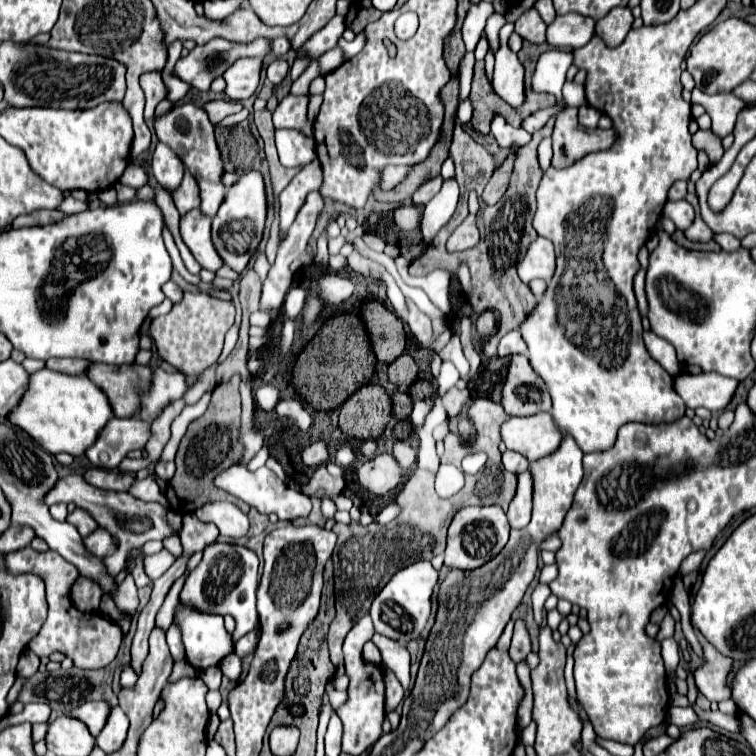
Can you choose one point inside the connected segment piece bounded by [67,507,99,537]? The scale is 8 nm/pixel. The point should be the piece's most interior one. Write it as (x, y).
(81, 519)

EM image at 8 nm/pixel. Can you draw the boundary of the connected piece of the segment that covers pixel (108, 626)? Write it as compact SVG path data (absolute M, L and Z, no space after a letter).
M31 547L13 551L7 555L7 571L13 575L19 573L35 573L39 577L43 577L45 585L47 585L47 603L49 603L49 617L45 621L45 625L41 627L39 635L29 643L29 649L39 655L51 655L53 651L63 651L67 653L67 657L73 659L75 667L81 669L99 669L99 667L107 667L121 645L123 633L121 629L105 619L99 613L81 613L77 607L73 607L71 599L69 599L69 587L75 583L75 579L79 577L79 571L75 565L67 563L59 553L55 551L35 551Z

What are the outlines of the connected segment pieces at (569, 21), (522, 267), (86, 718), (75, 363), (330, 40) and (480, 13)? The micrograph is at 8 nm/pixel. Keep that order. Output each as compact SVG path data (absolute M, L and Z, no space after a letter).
M561 15L547 27L547 43L553 47L579 49L591 41L595 35L595 21L583 15Z
M537 237L535 243L527 249L527 255L519 263L519 277L523 283L533 279L549 281L555 273L555 249L553 243L545 237Z
M91 701L91 703L85 703L83 707L77 707L75 711L71 711L71 715L83 719L83 723L87 723L91 735L97 737L101 733L103 725L107 723L111 709L113 709L113 705L107 701Z
M49 359L47 367L59 373L69 373L69 375L85 375L87 369L93 363L87 359Z
M335 15L323 29L319 29L319 31L297 51L297 57L301 57L303 53L307 53L309 57L317 59L317 57L321 57L323 53L327 53L329 49L337 47L337 43L339 43L341 37L347 41L352 41L355 36L356 34L351 29L345 29L343 17Z
M479 1L479 3L473 3L467 11L467 17L463 21L463 27L461 27L461 33L463 33L463 41L465 41L465 47L467 51L473 51L483 29L485 29L485 23L487 19L495 13L493 5L487 3L487 1Z

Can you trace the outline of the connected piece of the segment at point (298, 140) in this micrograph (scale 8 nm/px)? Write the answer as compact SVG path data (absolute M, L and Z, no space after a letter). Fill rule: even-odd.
M279 129L275 133L279 161L283 167L305 167L317 159L315 140L294 129Z

